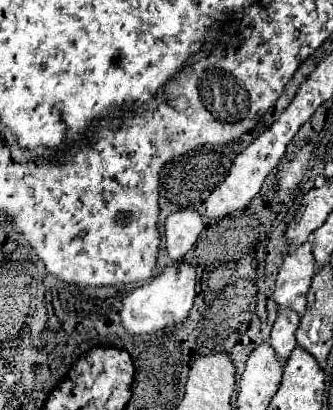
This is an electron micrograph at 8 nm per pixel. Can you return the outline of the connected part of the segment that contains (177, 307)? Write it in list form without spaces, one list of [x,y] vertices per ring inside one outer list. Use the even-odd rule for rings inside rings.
[[[180,263],[180,265],[166,267],[158,277],[152,279],[152,283],[136,287],[130,295],[124,297],[124,309],[120,313],[124,329],[130,335],[146,335],[146,333],[156,333],[156,331],[182,325],[194,305],[194,297],[196,297],[194,279],[196,279],[194,269],[186,263]]]

